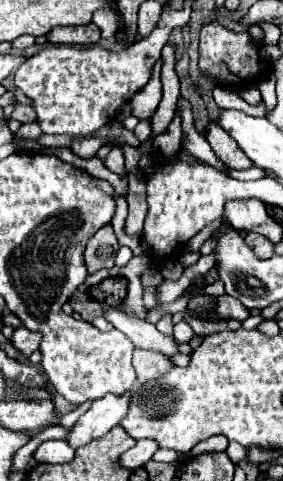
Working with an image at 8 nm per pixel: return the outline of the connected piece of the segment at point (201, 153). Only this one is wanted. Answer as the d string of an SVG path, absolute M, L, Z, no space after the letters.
M180 99L180 113L182 113L182 131L184 131L184 137L186 137L186 149L194 157L206 161L208 165L212 165L216 169L226 169L226 165L212 151L210 143L194 129L194 121L192 121L192 113L190 113L190 103L186 99Z

